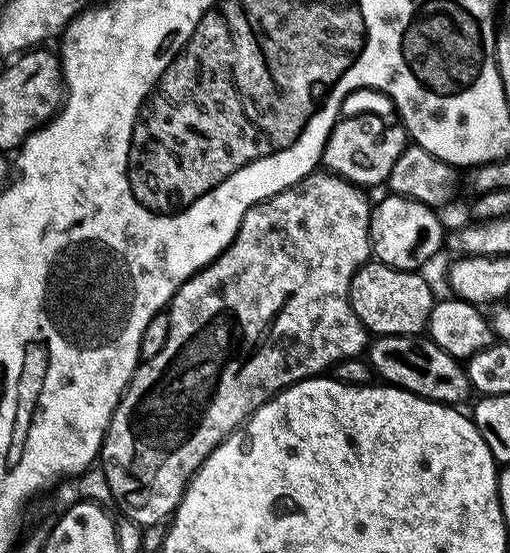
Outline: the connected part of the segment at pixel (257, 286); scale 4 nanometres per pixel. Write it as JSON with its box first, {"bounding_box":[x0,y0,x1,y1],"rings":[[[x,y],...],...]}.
{"bounding_box":[98,172,373,528],"rings":[[[313,172],[307,174],[298,184],[294,184],[290,188],[286,188],[282,192],[278,192],[272,198],[262,200],[258,204],[254,204],[242,216],[242,224],[238,228],[238,232],[234,236],[234,240],[230,245],[221,252],[214,261],[208,266],[203,266],[194,276],[190,276],[186,281],[176,289],[176,295],[172,298],[170,305],[167,307],[166,313],[170,316],[170,336],[166,336],[166,344],[162,344],[162,352],[158,352],[158,356],[141,361],[137,366],[136,371],[132,373],[132,378],[128,381],[128,388],[124,392],[124,397],[121,398],[118,408],[112,414],[112,419],[108,425],[108,431],[104,437],[104,443],[100,449],[100,457],[98,459],[99,469],[103,470],[107,482],[110,483],[110,492],[112,493],[112,502],[114,506],[124,513],[123,517],[127,521],[135,522],[137,526],[143,528],[148,525],[158,524],[165,520],[171,519],[172,515],[176,513],[176,506],[182,500],[184,489],[187,488],[188,482],[198,472],[200,465],[206,460],[214,448],[222,440],[226,440],[231,436],[238,427],[243,426],[248,421],[248,417],[253,414],[262,404],[266,404],[272,397],[280,390],[285,390],[287,386],[292,386],[295,382],[301,382],[307,378],[315,378],[323,375],[325,372],[331,371],[336,363],[346,360],[347,358],[361,357],[367,351],[370,345],[370,335],[368,330],[362,324],[362,320],[358,320],[358,316],[354,312],[354,308],[350,304],[350,284],[354,280],[354,276],[360,271],[361,266],[365,266],[372,258],[372,241],[370,240],[370,220],[372,219],[373,203],[368,202],[368,198],[361,187],[354,185],[353,182],[348,182],[345,178],[338,177],[337,174],[330,174],[327,172]]]}

